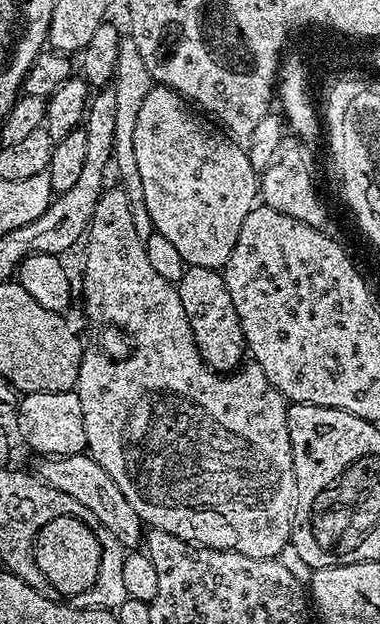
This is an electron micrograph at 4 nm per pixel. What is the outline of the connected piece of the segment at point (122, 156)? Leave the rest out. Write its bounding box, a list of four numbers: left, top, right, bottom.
[111,37,154,241]

